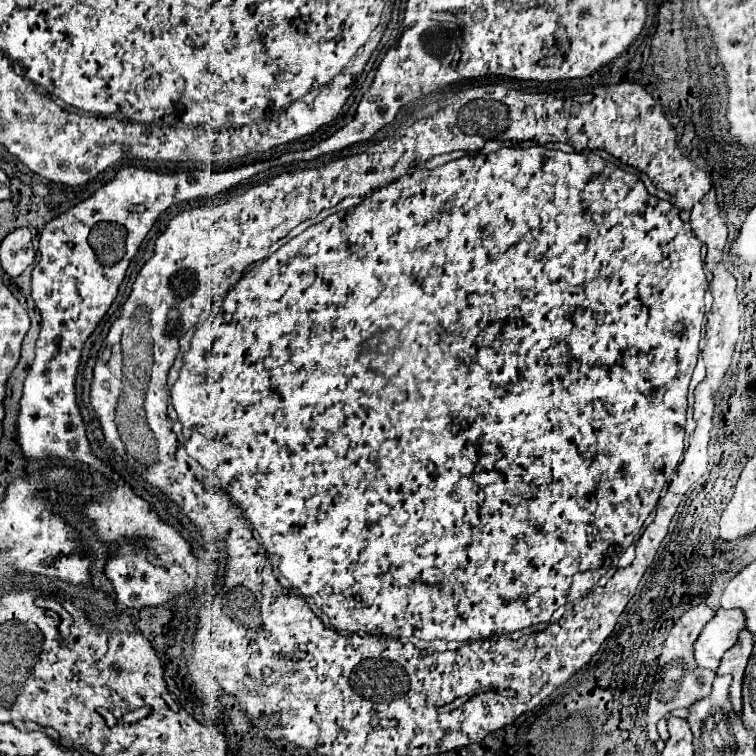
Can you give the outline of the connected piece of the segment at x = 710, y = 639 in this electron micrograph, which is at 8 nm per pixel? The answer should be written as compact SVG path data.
M718 609L694 645L696 663L700 667L716 669L720 665L722 653L726 653L738 641L740 631L744 629L746 615L742 609Z

